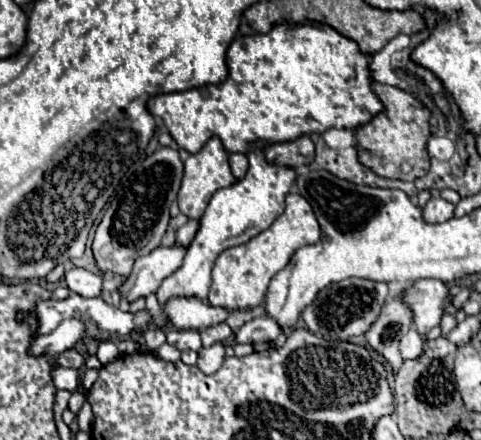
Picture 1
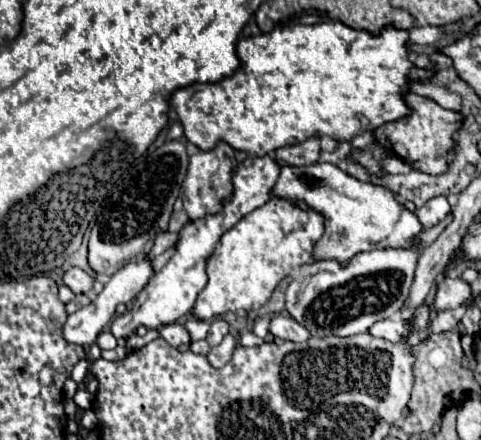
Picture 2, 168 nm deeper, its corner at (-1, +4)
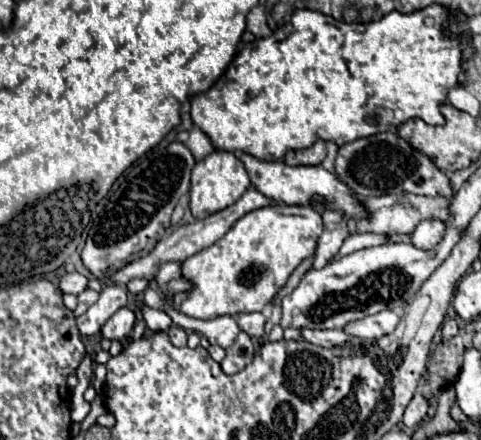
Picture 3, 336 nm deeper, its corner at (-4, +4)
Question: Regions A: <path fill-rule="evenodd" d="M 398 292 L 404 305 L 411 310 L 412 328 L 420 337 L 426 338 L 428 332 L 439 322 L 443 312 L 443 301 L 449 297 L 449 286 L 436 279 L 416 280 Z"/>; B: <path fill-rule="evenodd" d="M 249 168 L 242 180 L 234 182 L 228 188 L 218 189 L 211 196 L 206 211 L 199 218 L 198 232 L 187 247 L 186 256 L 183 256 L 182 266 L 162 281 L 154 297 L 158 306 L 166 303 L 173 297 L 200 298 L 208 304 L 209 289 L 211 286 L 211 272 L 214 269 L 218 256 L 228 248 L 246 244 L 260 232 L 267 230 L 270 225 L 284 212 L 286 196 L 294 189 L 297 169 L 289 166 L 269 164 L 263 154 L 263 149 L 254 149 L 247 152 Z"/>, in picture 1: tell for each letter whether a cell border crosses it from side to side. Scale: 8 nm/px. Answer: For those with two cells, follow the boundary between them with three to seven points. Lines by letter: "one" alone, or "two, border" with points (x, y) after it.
A: one
B: one

